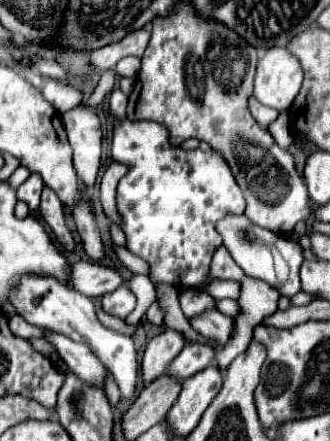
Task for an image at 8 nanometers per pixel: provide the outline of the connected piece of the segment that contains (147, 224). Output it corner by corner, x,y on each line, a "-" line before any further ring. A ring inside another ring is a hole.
115,88
109,96
111,110
119,118
115,124
111,152
115,162
131,164
131,172
123,176
117,188
117,208
123,216
123,232
127,236
127,248
149,262
151,266
151,280
153,282
167,282
177,288
195,288
197,284
205,282
209,276
209,264
215,250
221,246
219,234
215,232
215,220
221,220
227,212
245,212
245,200
227,168
227,162
219,156
219,152
209,150
181,150
171,148
167,142
167,130
155,122
139,122
131,124
125,116
127,96

